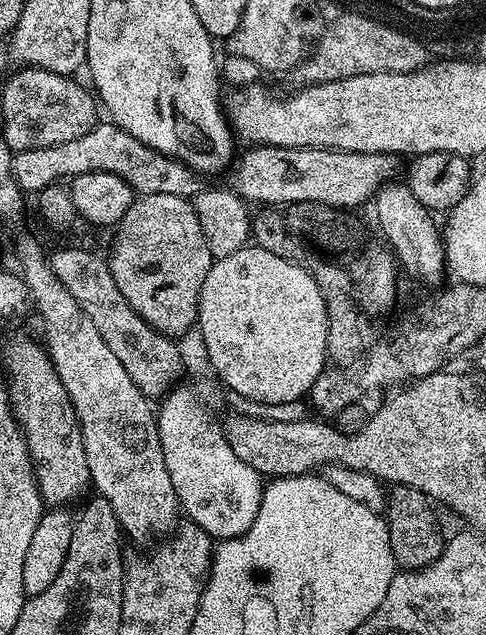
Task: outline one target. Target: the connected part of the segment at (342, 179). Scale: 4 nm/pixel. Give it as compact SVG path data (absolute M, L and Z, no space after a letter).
M272 144L251 146L248 147L248 149L248 152L245 153L244 156L242 153L242 155L234 161L233 167L229 172L229 177L231 176L229 184L238 196L242 196L244 200L250 202L252 205L263 203L259 205L286 206L289 204L296 204L297 202L321 202L322 204L328 204L340 210L352 210L351 208L357 207L358 204L365 203L366 200L368 203L384 184L398 181L401 176L401 168L399 172L399 163L401 163L401 160L400 157L393 152L340 152L337 148L274 148Z

